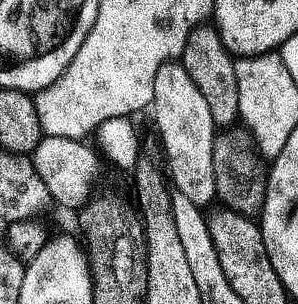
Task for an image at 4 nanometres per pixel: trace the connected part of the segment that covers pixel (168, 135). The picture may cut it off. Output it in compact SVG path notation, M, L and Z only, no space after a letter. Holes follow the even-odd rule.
M181 64L160 68L154 81L154 104L152 115L170 161L168 178L173 189L178 190L194 206L210 206L218 198L216 168L214 167L214 140L216 127L208 100L200 96L200 88ZM178 189L178 190L177 190Z

